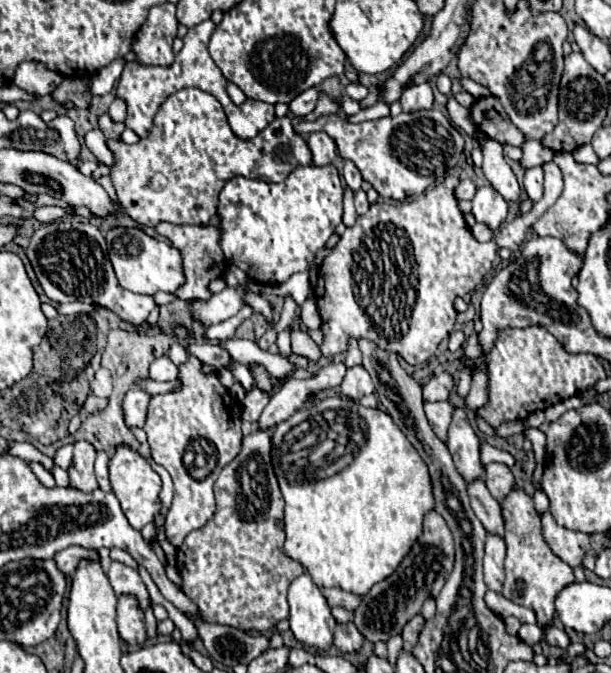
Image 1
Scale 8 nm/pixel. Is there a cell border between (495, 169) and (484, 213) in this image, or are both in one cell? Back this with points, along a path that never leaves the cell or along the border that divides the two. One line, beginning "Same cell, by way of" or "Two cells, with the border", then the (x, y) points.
Two cells, with the border (490, 184), (508, 202), (512, 204)

